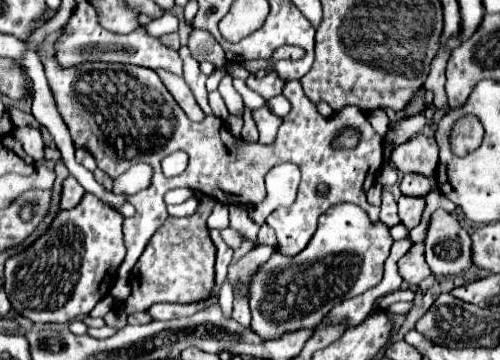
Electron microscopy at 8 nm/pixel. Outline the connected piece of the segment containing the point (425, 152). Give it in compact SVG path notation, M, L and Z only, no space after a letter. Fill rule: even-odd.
M416 135L396 145L390 159L402 173L420 173L424 177L434 177L439 164L438 143L434 137Z

